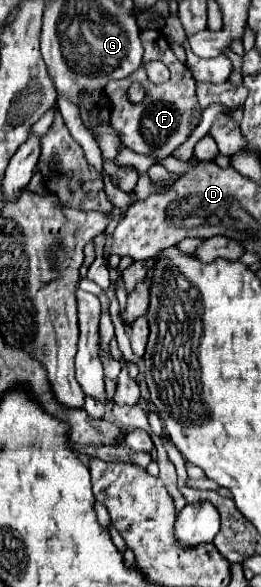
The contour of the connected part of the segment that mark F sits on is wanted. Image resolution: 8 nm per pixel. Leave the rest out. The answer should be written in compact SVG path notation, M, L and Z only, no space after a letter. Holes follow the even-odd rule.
M146 29L140 33L140 39L144 45L144 61L152 61L152 59L162 61L170 69L170 79L162 85L154 85L148 81L144 67L140 67L126 79L110 81L106 85L106 97L110 101L110 121L120 131L124 147L132 149L134 153L148 155L148 157L154 157L156 161L162 161L168 155L172 155L172 151L176 147L180 147L192 135L192 131L196 127L194 115L202 113L202 107L198 105L196 83L194 83L188 67L176 59L166 37L156 29ZM132 83L144 85L146 95L140 103L132 103L128 99L128 89Z

